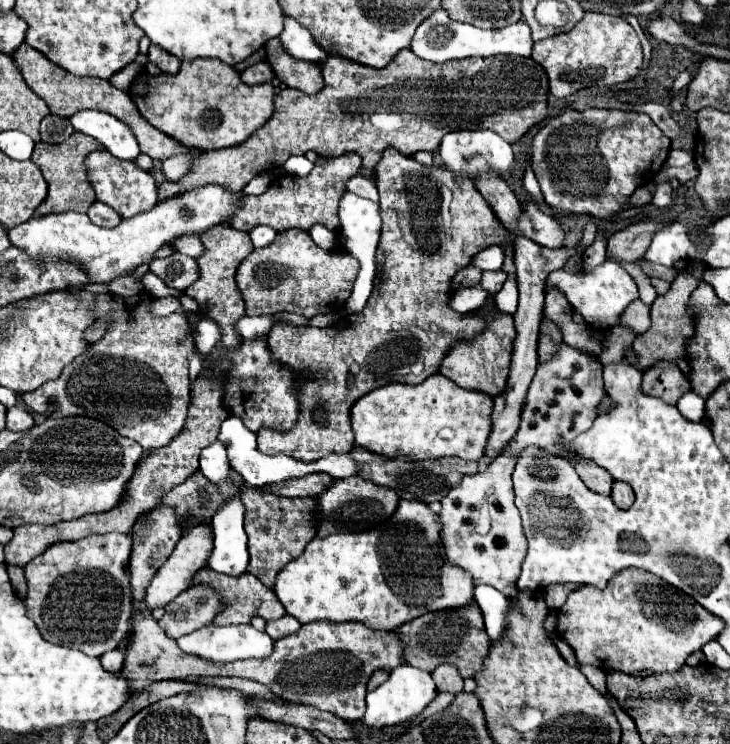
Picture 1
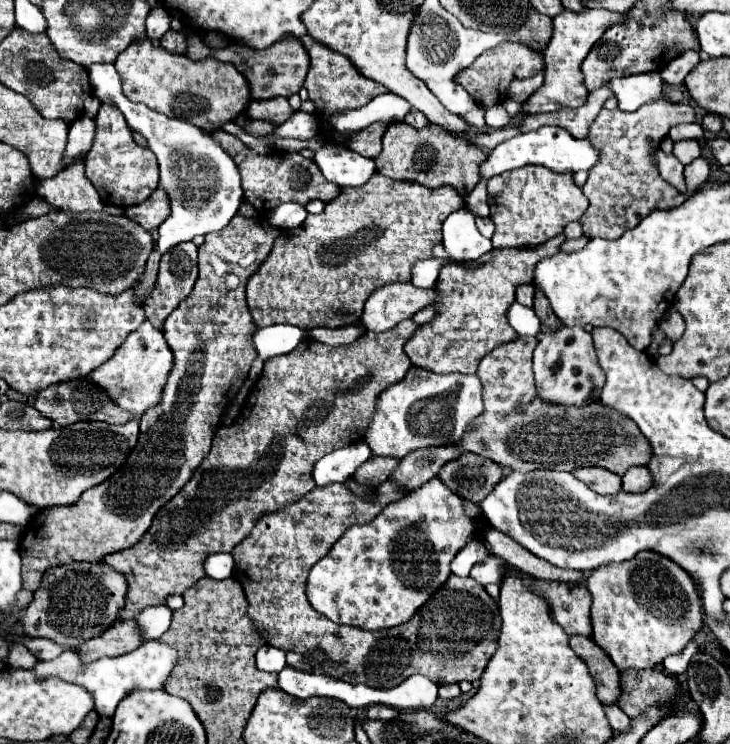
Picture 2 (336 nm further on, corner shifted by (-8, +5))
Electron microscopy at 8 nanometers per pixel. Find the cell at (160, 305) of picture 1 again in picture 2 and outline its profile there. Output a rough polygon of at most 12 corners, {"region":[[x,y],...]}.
{"region":[[146,319],[90,381],[142,415],[160,401],[172,351]]}

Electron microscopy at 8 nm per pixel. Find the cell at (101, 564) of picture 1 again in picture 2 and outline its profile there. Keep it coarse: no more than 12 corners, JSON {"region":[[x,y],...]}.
{"region":[[104,561],[44,573],[24,635],[78,649],[126,601]]}

